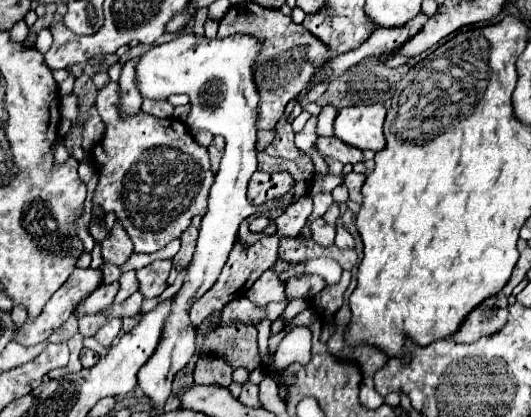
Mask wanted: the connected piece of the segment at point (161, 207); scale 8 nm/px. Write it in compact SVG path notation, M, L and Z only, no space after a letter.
M108 82L96 98L96 108L104 122L104 136L90 156L92 164L98 170L98 186L92 196L92 206L100 206L106 214L112 212L116 216L116 222L120 222L130 236L134 252L152 254L172 240L180 238L194 216L206 214L206 200L208 190L214 182L214 174L210 170L206 148L196 148L196 140L182 121L174 117L162 120L146 112L140 112L132 118L122 118L120 110L110 104L110 94L118 94L116 82Z

